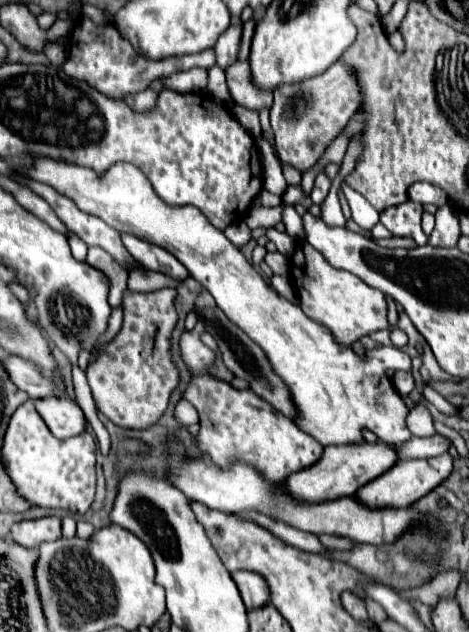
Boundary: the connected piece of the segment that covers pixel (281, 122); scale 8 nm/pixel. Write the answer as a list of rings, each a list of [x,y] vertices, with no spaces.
[[[337,60],[319,76],[303,80],[301,84],[283,84],[281,88],[275,88],[271,128],[281,164],[293,166],[301,174],[311,170],[327,146],[343,132],[349,118],[361,106],[361,86],[353,72],[355,70],[349,68],[343,60]]]

